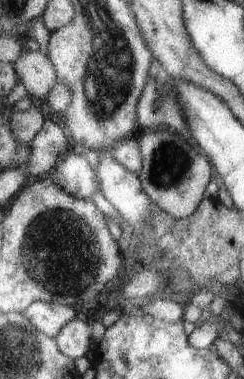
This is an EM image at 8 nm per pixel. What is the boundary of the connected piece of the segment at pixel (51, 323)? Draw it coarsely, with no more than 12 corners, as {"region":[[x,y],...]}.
{"region":[[32,300],[21,314],[53,338],[83,311],[54,301]]}

